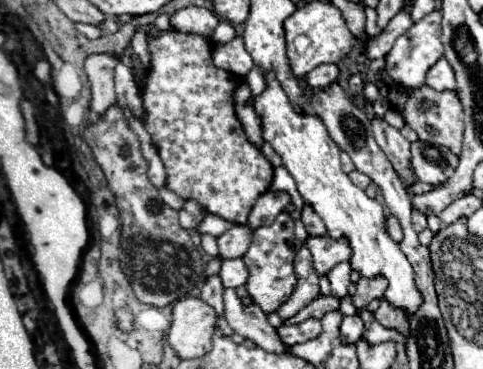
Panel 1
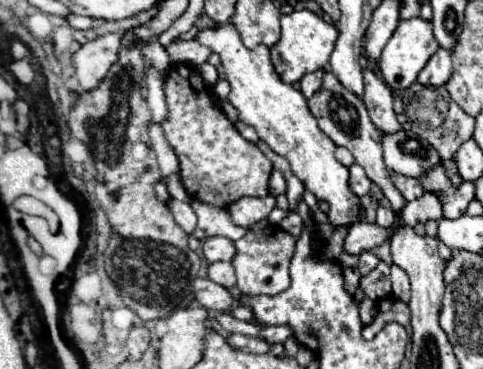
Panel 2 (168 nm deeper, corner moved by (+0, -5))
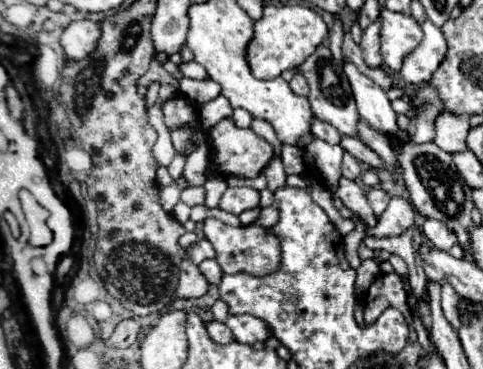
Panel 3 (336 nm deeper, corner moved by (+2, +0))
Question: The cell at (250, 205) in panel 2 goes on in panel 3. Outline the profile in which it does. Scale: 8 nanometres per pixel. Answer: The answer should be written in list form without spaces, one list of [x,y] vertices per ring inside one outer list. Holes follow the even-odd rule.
[[[227,187],[227,191],[221,197],[219,209],[227,213],[243,213],[245,209],[253,209],[259,203],[259,191],[251,187]]]

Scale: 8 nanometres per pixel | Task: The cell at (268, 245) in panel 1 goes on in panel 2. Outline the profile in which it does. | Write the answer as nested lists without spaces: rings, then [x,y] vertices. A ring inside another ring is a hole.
[[[269,228],[269,230],[247,230],[247,234],[235,242],[237,254],[231,260],[235,266],[237,274],[237,286],[243,294],[265,294],[265,296],[275,296],[287,290],[291,284],[289,280],[289,264],[291,264],[291,254],[295,254],[295,238],[287,234],[281,228]]]

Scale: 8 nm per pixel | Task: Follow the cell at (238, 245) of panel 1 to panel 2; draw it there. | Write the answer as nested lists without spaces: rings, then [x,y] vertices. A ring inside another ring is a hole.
[[[211,236],[205,240],[203,244],[203,256],[209,262],[217,262],[217,260],[231,260],[235,256],[235,246],[233,240],[223,238],[223,236]]]

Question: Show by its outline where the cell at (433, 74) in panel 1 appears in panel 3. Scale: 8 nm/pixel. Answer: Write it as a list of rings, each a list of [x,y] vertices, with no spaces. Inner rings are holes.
[[[425,21],[421,29],[421,43],[417,45],[417,49],[413,49],[413,53],[405,55],[403,67],[399,71],[399,75],[413,85],[427,83],[447,53],[447,41],[439,27],[435,27],[431,21]]]

